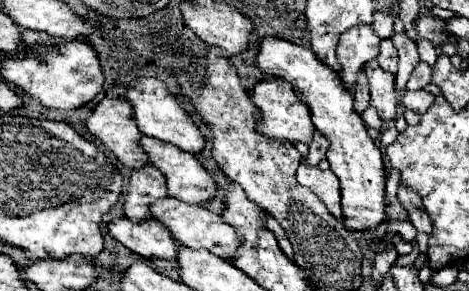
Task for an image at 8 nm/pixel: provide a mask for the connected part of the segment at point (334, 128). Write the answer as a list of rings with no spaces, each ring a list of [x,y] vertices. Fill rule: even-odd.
[[[271,35],[261,39],[255,63],[265,75],[279,77],[295,89],[297,97],[311,109],[315,129],[331,141],[327,149],[327,161],[331,165],[331,171],[341,181],[341,207],[345,227],[351,231],[375,229],[385,219],[387,205],[383,155],[369,137],[361,115],[353,109],[353,97],[343,87],[339,75],[323,65],[311,49]]]

